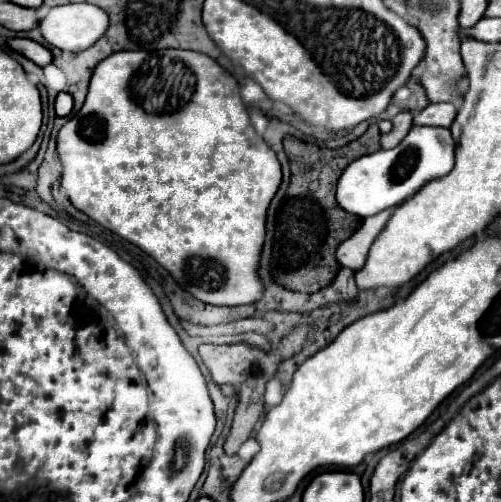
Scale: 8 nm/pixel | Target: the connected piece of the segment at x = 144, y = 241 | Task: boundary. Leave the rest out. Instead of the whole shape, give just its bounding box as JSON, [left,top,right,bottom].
[56,48,282,306]

